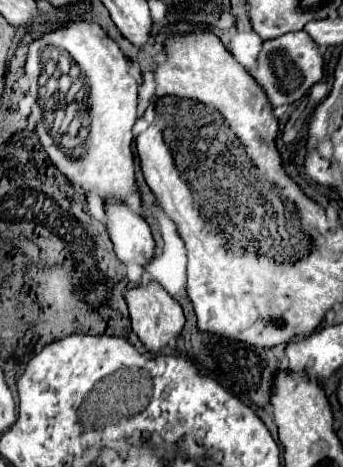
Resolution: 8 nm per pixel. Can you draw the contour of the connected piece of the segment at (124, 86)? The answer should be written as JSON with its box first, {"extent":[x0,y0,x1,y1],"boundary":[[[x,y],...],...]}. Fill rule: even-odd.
{"extent":[34,22,138,202],"boundary":[[[72,22],[66,28],[50,32],[42,36],[42,40],[34,41],[34,52],[40,52],[40,44],[56,46],[66,50],[80,70],[86,74],[90,84],[90,136],[86,138],[86,156],[84,156],[84,174],[76,174],[78,180],[74,184],[90,190],[102,198],[102,202],[118,202],[126,200],[132,192],[138,190],[136,186],[136,168],[134,168],[134,154],[132,154],[132,126],[138,118],[136,112],[136,98],[138,98],[138,84],[128,72],[128,62],[114,40],[106,36],[106,32],[92,22]]]}

